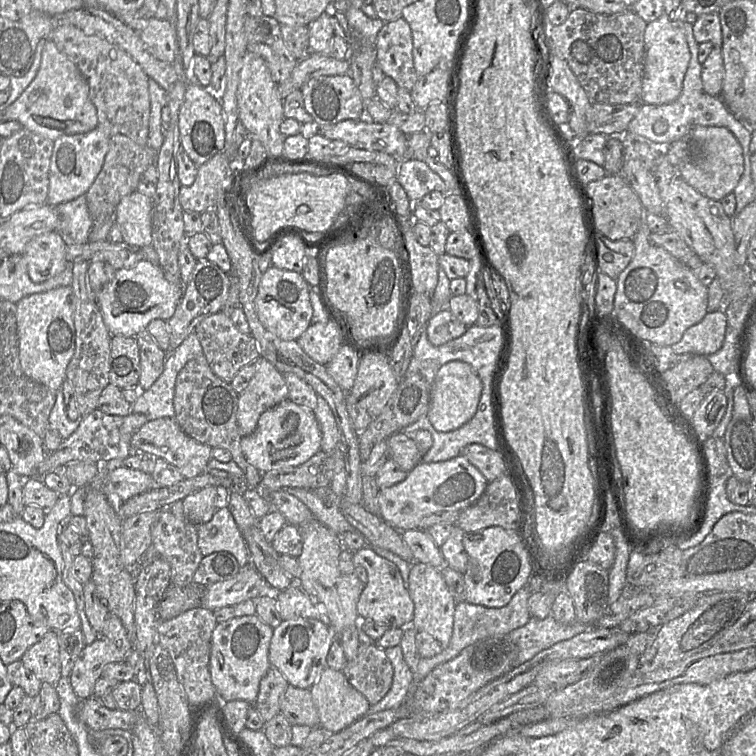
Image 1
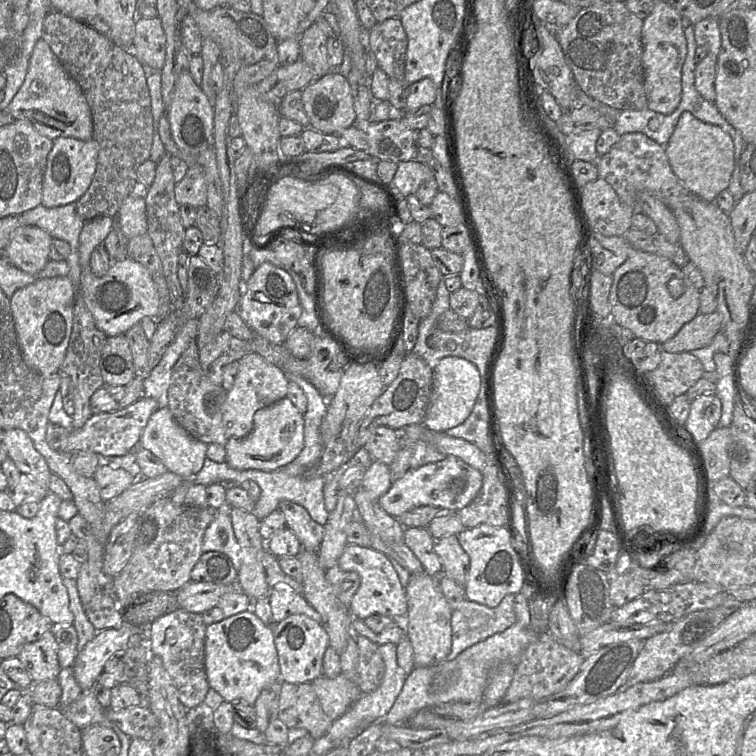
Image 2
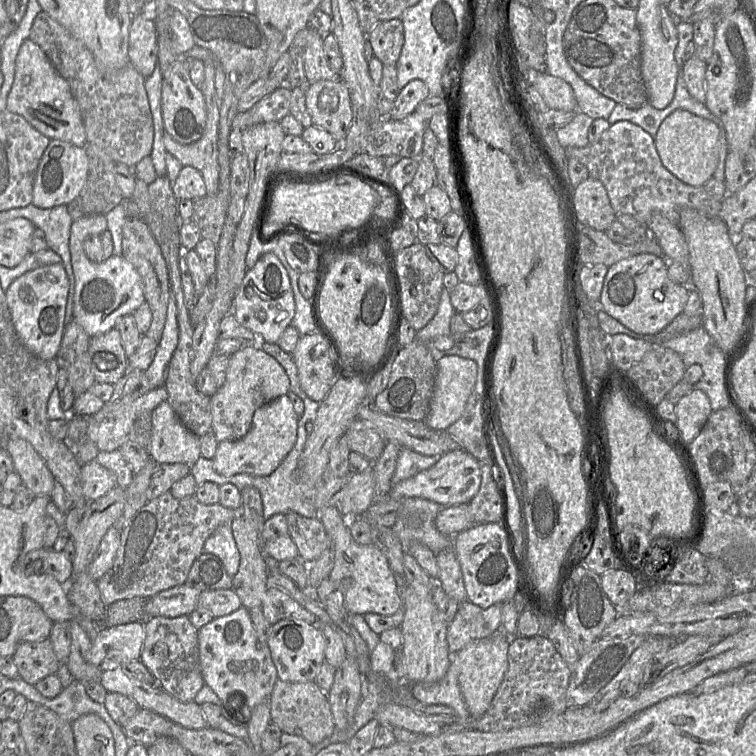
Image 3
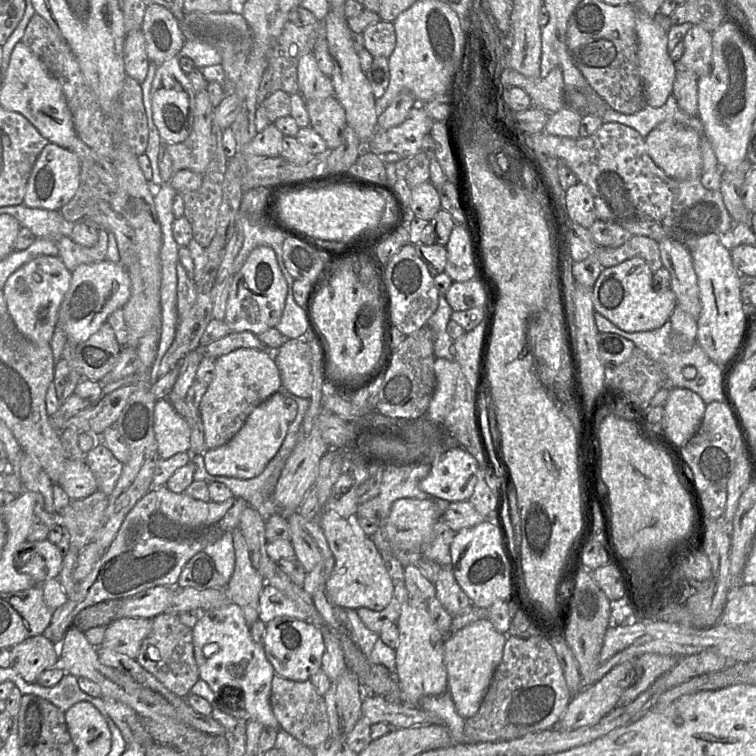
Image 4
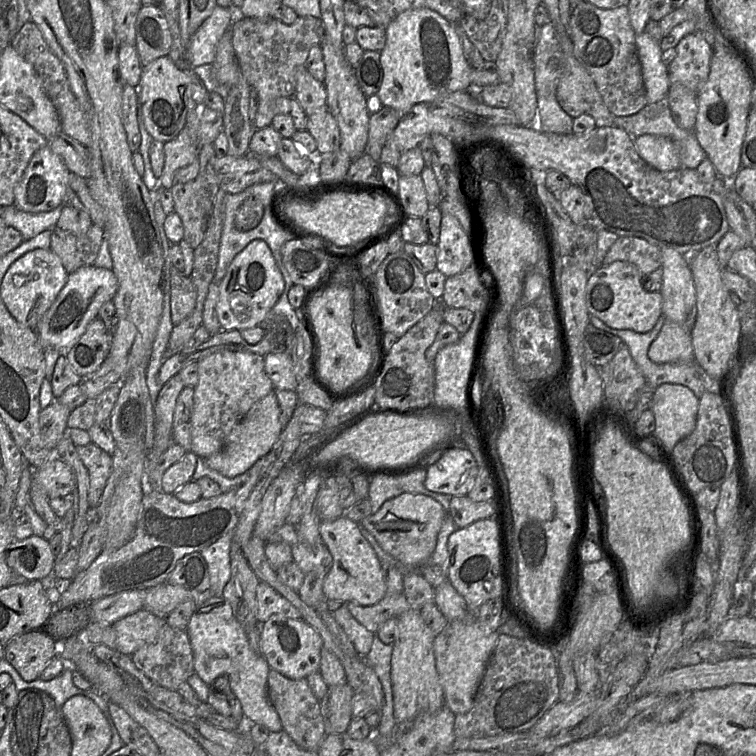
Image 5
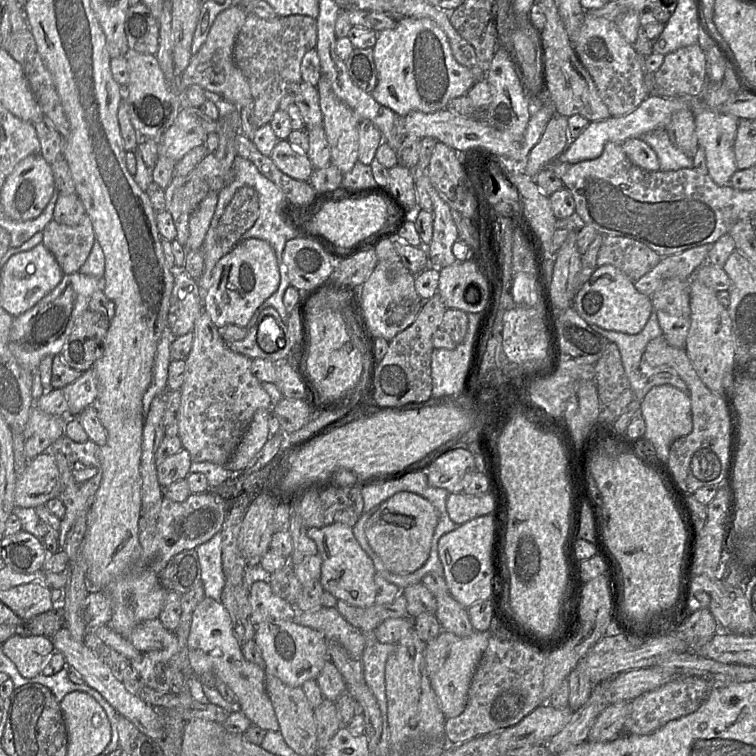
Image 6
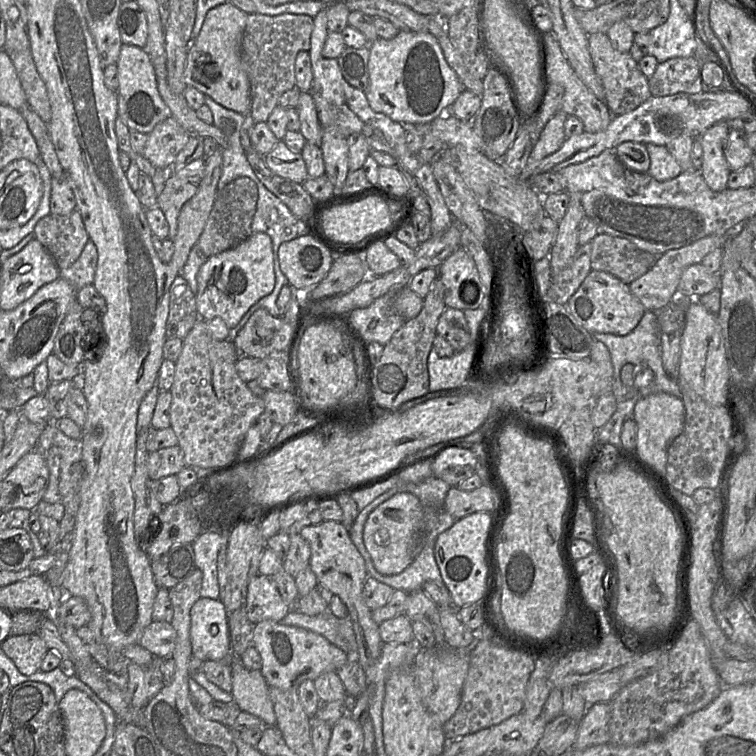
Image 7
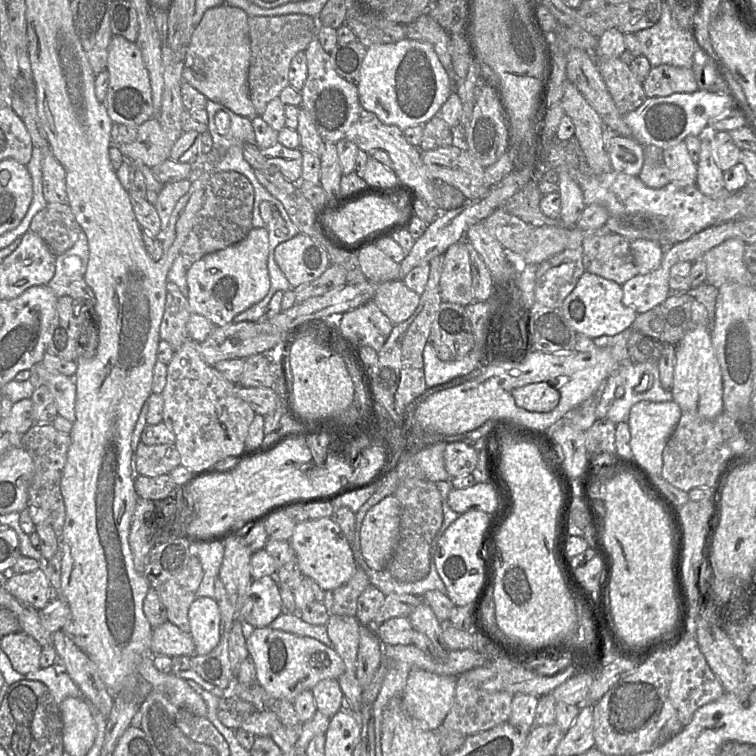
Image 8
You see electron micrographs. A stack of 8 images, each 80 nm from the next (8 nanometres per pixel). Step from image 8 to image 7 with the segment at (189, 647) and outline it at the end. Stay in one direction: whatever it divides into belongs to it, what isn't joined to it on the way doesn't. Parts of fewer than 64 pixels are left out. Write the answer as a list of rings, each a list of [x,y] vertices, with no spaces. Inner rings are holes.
[[[152,621],[145,628],[138,645],[156,657],[171,658],[175,643],[176,631],[171,623]]]

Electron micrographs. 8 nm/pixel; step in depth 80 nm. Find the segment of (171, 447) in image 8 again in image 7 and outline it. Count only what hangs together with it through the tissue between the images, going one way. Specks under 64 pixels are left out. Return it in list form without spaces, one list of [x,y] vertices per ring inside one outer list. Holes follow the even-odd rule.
[[[179,446],[149,452],[146,466],[148,476],[153,480],[169,475],[177,475],[186,467],[183,451]]]

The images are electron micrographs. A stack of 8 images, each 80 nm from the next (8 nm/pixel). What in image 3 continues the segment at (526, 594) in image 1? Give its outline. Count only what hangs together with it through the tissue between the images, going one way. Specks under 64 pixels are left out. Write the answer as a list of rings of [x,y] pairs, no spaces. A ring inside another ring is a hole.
[[[468,600],[461,602],[447,630],[450,654],[502,630],[502,605],[495,603],[488,608],[481,608]]]

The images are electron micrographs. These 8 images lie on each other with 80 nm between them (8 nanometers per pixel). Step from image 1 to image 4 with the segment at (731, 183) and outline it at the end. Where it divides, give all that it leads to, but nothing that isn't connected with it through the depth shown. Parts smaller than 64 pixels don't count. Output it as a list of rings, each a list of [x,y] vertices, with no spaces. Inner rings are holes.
[[[664,121],[644,138],[648,155],[668,176],[677,180],[700,178],[702,134],[690,127]]]

